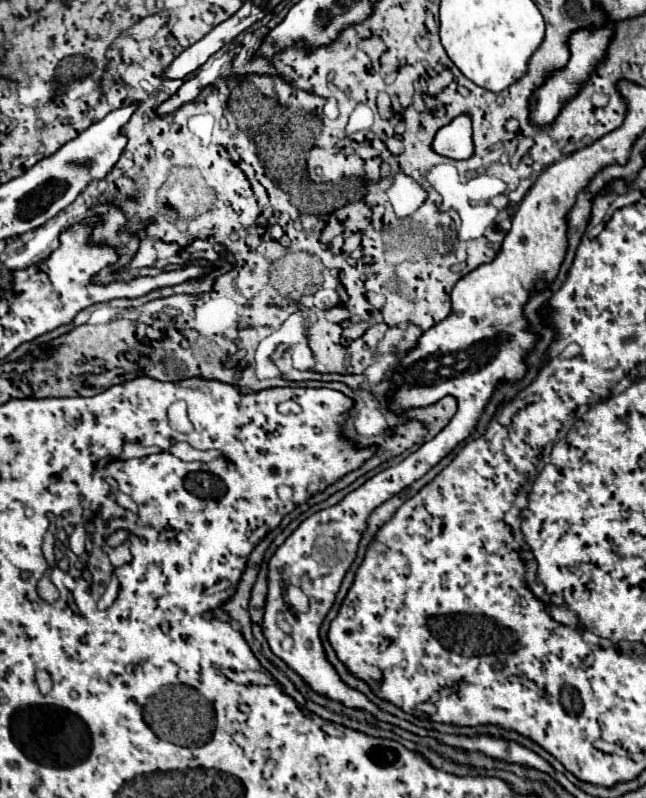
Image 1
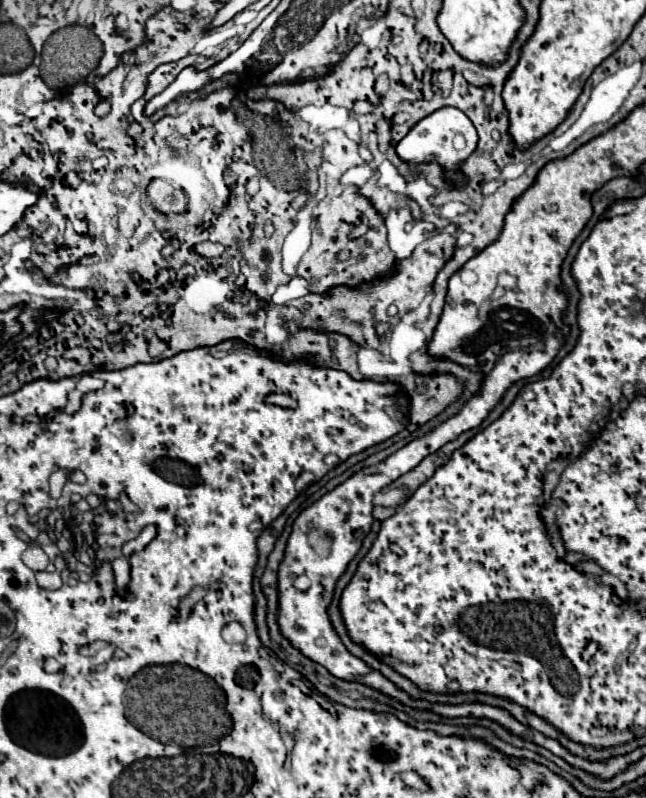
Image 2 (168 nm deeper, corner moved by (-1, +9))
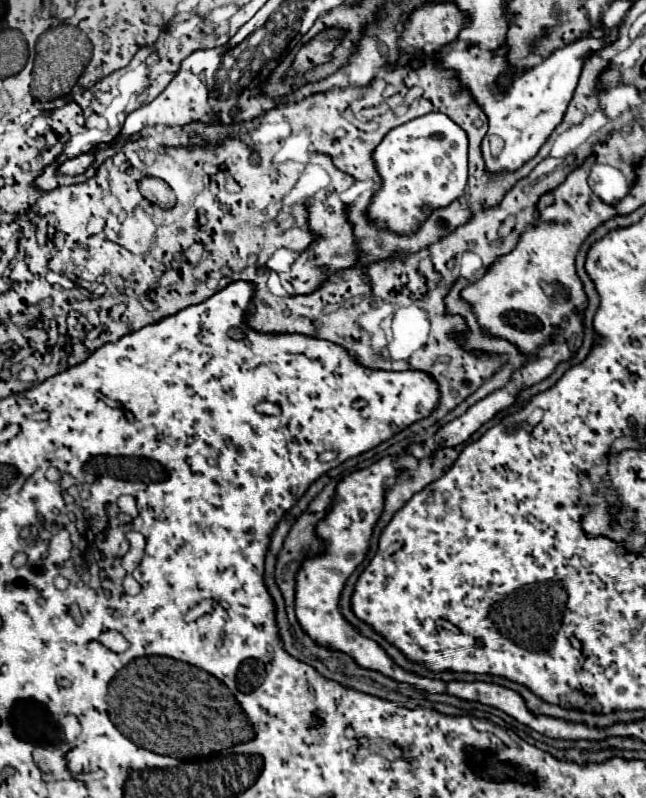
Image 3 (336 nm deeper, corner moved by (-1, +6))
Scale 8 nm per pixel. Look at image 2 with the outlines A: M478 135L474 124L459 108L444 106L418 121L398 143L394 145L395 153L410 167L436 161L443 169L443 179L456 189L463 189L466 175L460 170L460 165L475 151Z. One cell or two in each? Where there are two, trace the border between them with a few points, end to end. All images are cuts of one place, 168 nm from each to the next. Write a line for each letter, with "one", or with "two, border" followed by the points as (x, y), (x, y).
A: one

